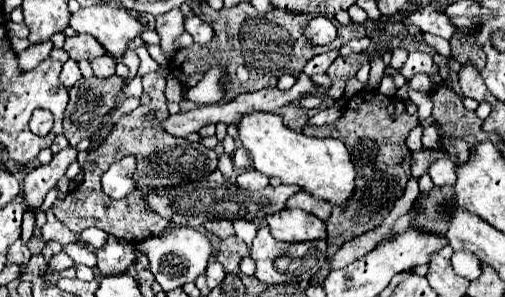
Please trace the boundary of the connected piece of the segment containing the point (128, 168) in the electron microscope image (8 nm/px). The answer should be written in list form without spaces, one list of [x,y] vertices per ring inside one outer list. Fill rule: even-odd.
[[[123,157],[121,161],[113,163],[101,179],[103,191],[107,195],[111,195],[113,199],[121,199],[121,197],[129,195],[131,191],[135,191],[135,181],[131,179],[133,171],[135,171],[133,157]]]

